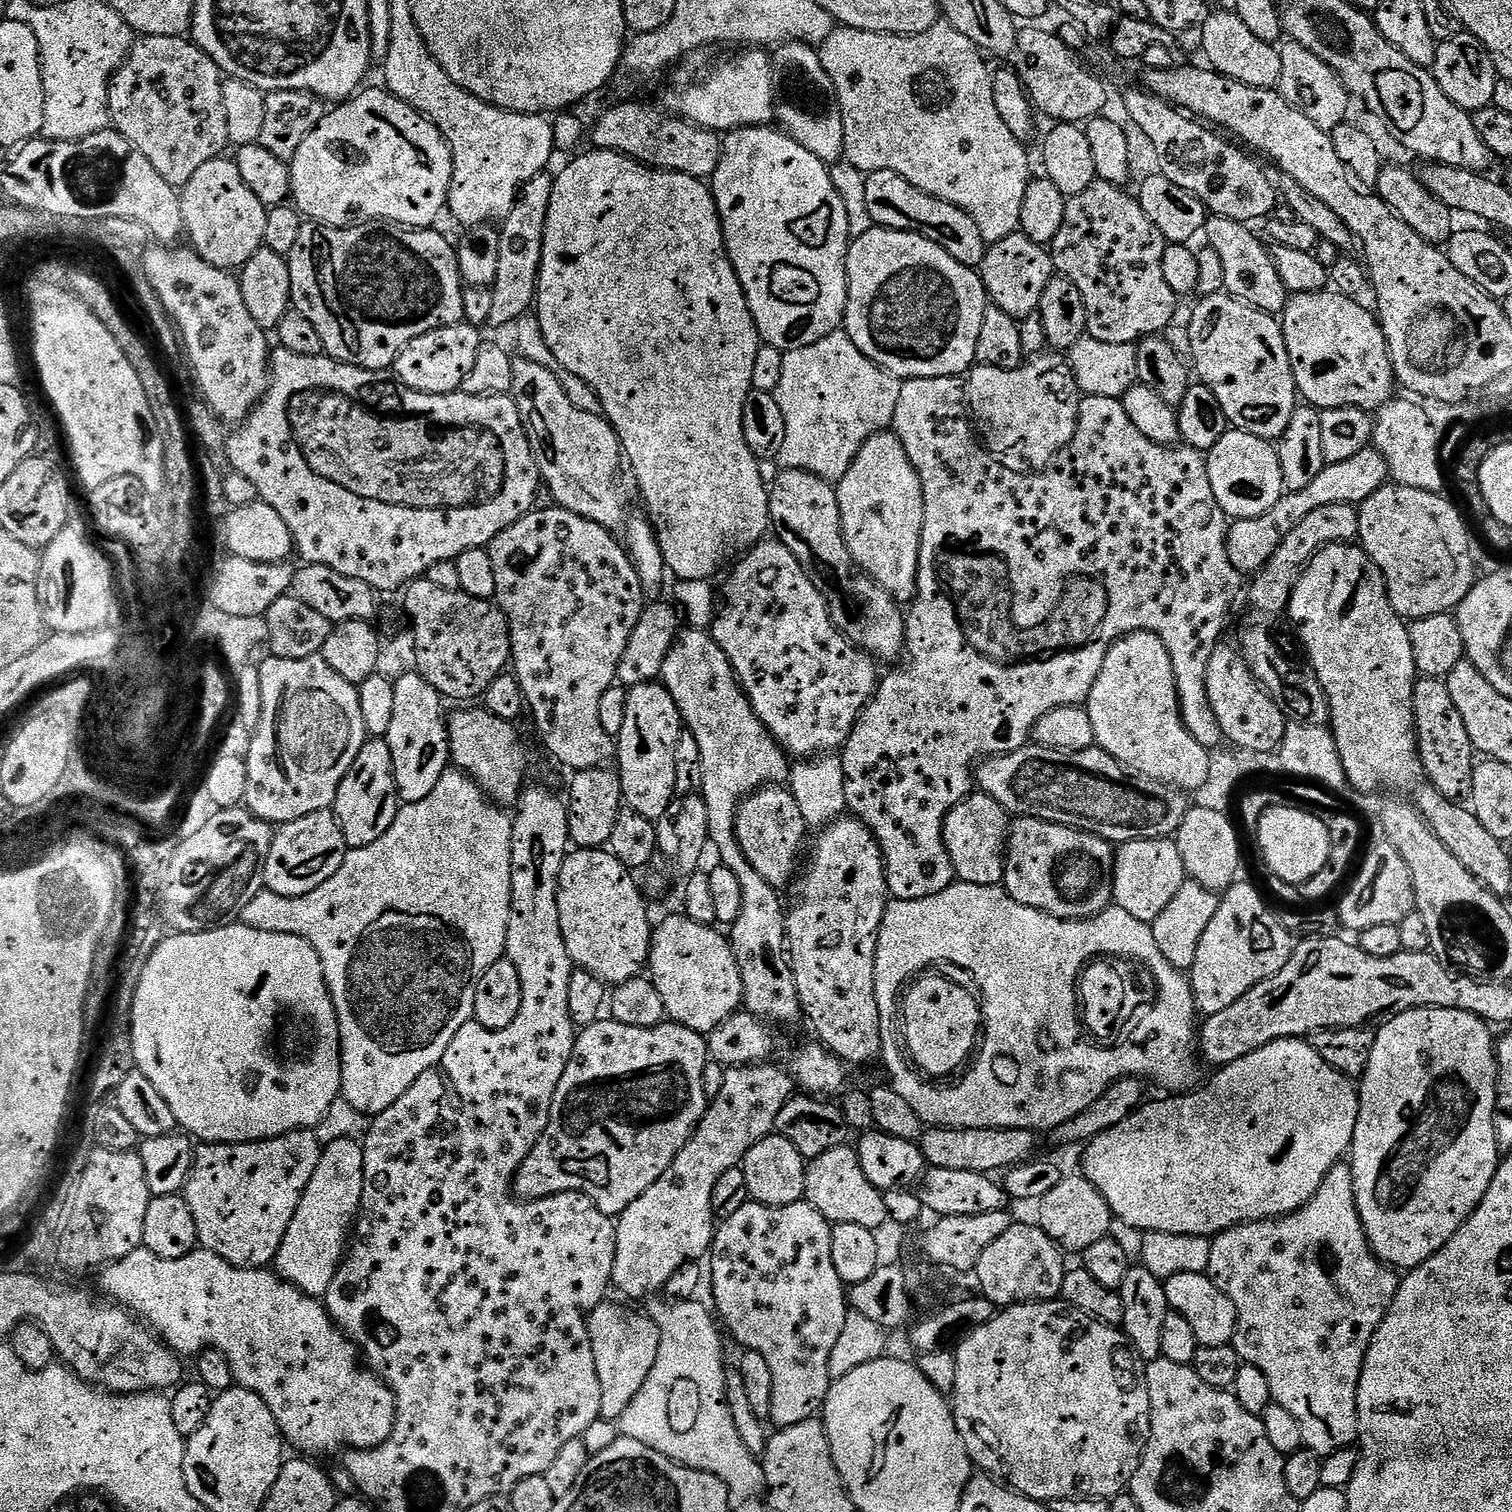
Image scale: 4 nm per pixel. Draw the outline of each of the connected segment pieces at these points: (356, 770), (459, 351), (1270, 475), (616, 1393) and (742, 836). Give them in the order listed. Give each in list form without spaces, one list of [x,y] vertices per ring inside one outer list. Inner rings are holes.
[[[365,739],[362,750],[358,750],[358,758],[354,758],[354,766],[342,778],[342,786],[338,786],[338,794],[334,805],[336,821],[340,823],[342,838],[349,848],[370,846],[370,842],[378,842],[399,814],[402,801],[396,794],[394,778],[394,758],[390,758],[390,746],[387,739]]]
[[[463,322],[422,334],[398,354],[394,365],[395,379],[408,388],[426,394],[450,394],[461,391],[466,382],[466,374],[470,374],[474,366],[474,358],[478,358],[478,350],[482,343],[480,332],[479,327]]]
[[[1229,430],[1218,438],[1217,444],[1206,453],[1210,486],[1218,506],[1232,520],[1258,518],[1285,494],[1279,454],[1271,443],[1249,432]]]
[[[601,1302],[587,1313],[590,1346],[594,1350],[594,1370],[598,1370],[598,1382],[602,1390],[600,1420],[619,1421],[620,1416],[634,1402],[634,1394],[642,1390],[642,1382],[650,1378],[654,1362],[658,1358],[660,1331],[651,1315],[635,1312],[627,1303]]]
[[[787,787],[760,788],[757,792],[751,792],[740,804],[736,815],[738,842],[750,866],[754,866],[754,870],[777,890],[784,890],[791,882],[792,875],[793,880],[797,875],[801,867],[800,855],[804,852],[804,839],[808,835],[810,829],[806,818],[802,818],[802,810],[798,802],[794,802],[794,794]]]

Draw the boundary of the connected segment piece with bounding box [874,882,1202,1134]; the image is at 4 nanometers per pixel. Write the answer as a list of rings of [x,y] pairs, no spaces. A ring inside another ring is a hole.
[[[954,882],[930,898],[911,901],[910,908],[912,924],[885,922],[878,934],[874,998],[878,998],[882,1036],[892,1040],[888,1036],[898,1031],[900,984],[907,985],[917,974],[931,969],[928,968],[931,964],[953,964],[956,968],[965,968],[976,979],[980,987],[978,996],[982,1001],[982,1043],[975,1057],[976,1065],[974,1060],[963,1073],[961,1084],[953,1088],[935,1088],[927,1084],[932,1082],[919,1071],[912,1076],[896,1076],[890,1081],[890,1087],[925,1125],[933,1128],[1031,1128],[1036,1134],[1042,1134],[1047,1128],[1048,1131],[1054,1130],[1062,1122],[1070,1122],[1070,1118],[1082,1114],[1086,1106],[1102,1098],[1104,1091],[1123,1076],[1147,1078],[1152,1082],[1170,1076],[1201,1079],[1201,1061],[1194,1055],[1198,1044],[1197,1013],[1190,1004],[1188,1009],[1184,1001],[1186,976],[1162,958],[1162,950],[1158,950],[1158,942],[1154,942],[1151,924],[1115,906],[1105,908],[1091,919],[1069,923],[1030,906],[1022,906],[1003,887],[987,888],[963,882]],[[1122,952],[1144,956],[1144,960],[1158,970],[1158,980],[1164,986],[1162,1002],[1152,1014],[1154,1018],[1146,1018],[1150,1024],[1128,1020],[1116,1026],[1124,1004]]]

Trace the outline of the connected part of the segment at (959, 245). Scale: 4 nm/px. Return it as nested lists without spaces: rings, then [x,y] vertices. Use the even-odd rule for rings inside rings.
[[[890,170],[867,173],[865,184],[867,209],[876,226],[893,228],[899,232],[916,232],[942,246],[942,250],[958,258],[962,266],[979,269],[980,263],[984,261],[986,245],[978,230],[978,222],[974,222],[974,218],[970,218],[966,210],[918,190],[910,182],[906,182],[906,178]]]

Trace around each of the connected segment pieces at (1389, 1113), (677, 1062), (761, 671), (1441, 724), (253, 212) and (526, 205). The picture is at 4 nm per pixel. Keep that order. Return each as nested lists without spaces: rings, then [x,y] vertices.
[[[1411,1008],[1409,1012],[1403,1012],[1397,1016],[1391,1017],[1379,1025],[1376,1032],[1376,1041],[1374,1042],[1374,1051],[1370,1053],[1370,1062],[1366,1066],[1362,1079],[1358,1084],[1358,1091],[1360,1094],[1360,1113],[1358,1114],[1358,1126],[1354,1126],[1354,1138],[1352,1139],[1352,1147],[1350,1149],[1350,1163],[1352,1165],[1352,1177],[1354,1178],[1354,1198],[1358,1206],[1358,1214],[1360,1221],[1364,1227],[1364,1233],[1368,1239],[1368,1244],[1372,1247],[1372,1252],[1383,1260],[1385,1264],[1391,1266],[1393,1269],[1411,1270],[1416,1268],[1422,1262],[1426,1262],[1434,1254],[1438,1254],[1438,1250],[1442,1250],[1442,1246],[1446,1246],[1446,1242],[1450,1242],[1450,1238],[1454,1238],[1454,1234],[1458,1234],[1458,1230],[1469,1220],[1472,1212],[1482,1202],[1482,1198],[1490,1190],[1490,1182],[1496,1173],[1496,1167],[1500,1165],[1502,1153],[1498,1142],[1496,1141],[1496,1113],[1498,1111],[1496,1106],[1496,1045],[1494,1043],[1493,1029],[1480,1016],[1470,1014],[1466,1010],[1446,1010],[1445,1008]]]
[[[601,1018],[588,1028],[579,1029],[576,1045],[572,1047],[572,1057],[569,1058],[562,1078],[554,1090],[546,1130],[538,1138],[538,1142],[532,1147],[520,1169],[516,1171],[515,1195],[526,1201],[557,1196],[560,1192],[581,1192],[583,1196],[588,1196],[594,1201],[598,1210],[602,1210],[602,1214],[613,1218],[619,1217],[620,1213],[626,1211],[639,1196],[646,1194],[646,1190],[650,1190],[650,1186],[654,1186],[654,1182],[658,1182],[662,1174],[666,1174],[666,1170],[674,1162],[682,1146],[686,1146],[688,1139],[696,1132],[696,1127],[700,1125],[700,1120],[710,1103],[709,1093],[704,1093],[704,1071],[707,1070],[708,1064],[710,1065],[710,1057],[707,1039],[701,1033],[675,1022],[665,1022],[653,1028],[639,1028],[619,1024],[611,1018]]]
[[[768,538],[756,545],[755,548],[748,549],[735,561],[736,569],[732,572],[732,577],[724,584],[724,592],[719,593],[718,607],[716,609],[716,619],[712,622],[710,634],[718,642],[718,646],[726,654],[730,666],[736,671],[736,678],[740,682],[740,687],[748,695],[748,701],[758,714],[758,718],[768,727],[768,732],[780,744],[785,753],[792,758],[811,758],[817,754],[832,754],[843,749],[844,743],[848,741],[848,736],[852,733],[852,728],[856,724],[856,719],[868,704],[869,700],[876,695],[878,675],[876,676],[877,661],[862,649],[856,647],[832,620],[832,612],[828,608],[826,598],[810,582],[806,570],[794,558],[794,554],[779,539]]]
[[[1440,678],[1417,679],[1414,690],[1414,714],[1416,715],[1416,742],[1420,753],[1420,761],[1431,784],[1449,798],[1459,797],[1459,792],[1467,793],[1472,787],[1472,769],[1474,767],[1474,749],[1470,742],[1470,734],[1466,731],[1466,722],[1462,722],[1462,714],[1458,714],[1458,706],[1454,706],[1454,698],[1450,698],[1447,683]]]
[[[235,159],[211,160],[200,167],[194,178],[184,184],[180,205],[187,239],[192,239],[191,247],[203,260],[210,262],[210,266],[239,270],[264,244],[269,209],[258,202],[254,190],[242,182]]]
[[[545,170],[534,174],[530,182],[521,186],[510,214],[506,214],[499,225],[498,278],[494,278],[491,287],[494,306],[489,325],[516,324],[533,311],[542,262],[542,242],[546,234],[546,214],[550,214],[550,194],[554,194],[553,173]]]

